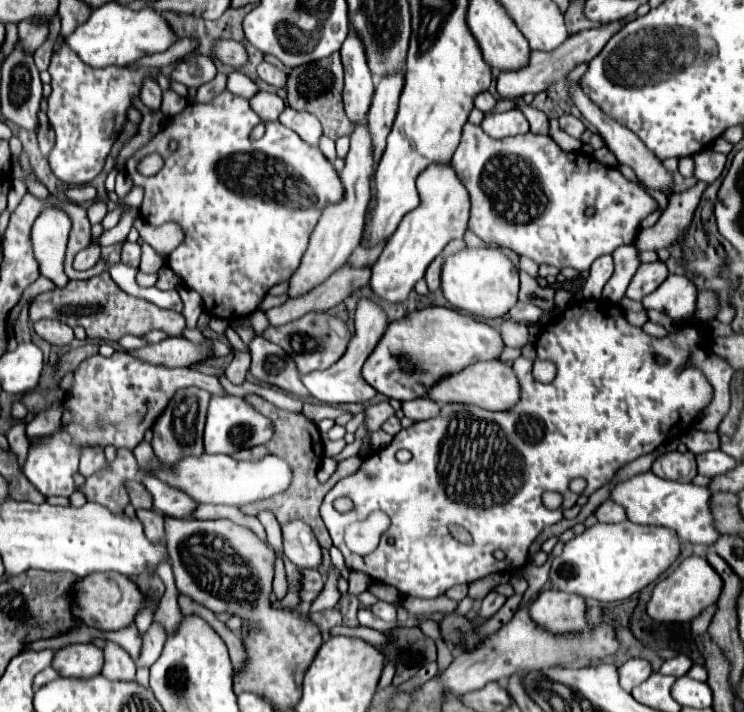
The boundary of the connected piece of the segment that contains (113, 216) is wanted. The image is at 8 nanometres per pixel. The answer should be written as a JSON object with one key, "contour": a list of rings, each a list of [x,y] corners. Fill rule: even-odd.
{"contour":[[[119,206],[119,208],[115,208],[115,210],[111,210],[111,212],[107,212],[107,216],[103,218],[101,222],[103,228],[105,230],[109,230],[109,228],[113,228],[113,226],[117,226],[119,224],[119,220],[121,220],[121,216],[123,216],[123,206]]]}

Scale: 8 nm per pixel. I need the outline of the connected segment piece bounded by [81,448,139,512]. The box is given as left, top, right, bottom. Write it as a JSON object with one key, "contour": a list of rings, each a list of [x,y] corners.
{"contour":[[[117,450],[117,458],[109,462],[109,466],[95,476],[87,478],[81,492],[85,492],[89,502],[97,502],[111,512],[123,512],[123,508],[129,504],[129,496],[125,492],[123,482],[129,478],[135,478],[139,474],[139,468],[135,464],[131,450]]]}

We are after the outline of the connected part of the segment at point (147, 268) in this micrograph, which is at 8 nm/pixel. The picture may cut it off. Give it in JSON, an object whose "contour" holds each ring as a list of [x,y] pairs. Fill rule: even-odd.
{"contour":[[[143,244],[143,256],[141,256],[141,272],[145,274],[151,274],[151,272],[157,272],[159,268],[163,266],[163,260],[161,256],[149,246],[149,244]]]}

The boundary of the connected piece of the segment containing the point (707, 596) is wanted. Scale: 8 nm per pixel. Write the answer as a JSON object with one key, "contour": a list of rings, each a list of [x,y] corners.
{"contour":[[[689,556],[689,558],[681,560],[681,564],[655,586],[651,600],[647,604],[647,614],[659,622],[693,620],[705,606],[713,604],[719,598],[721,586],[723,586],[723,582],[721,582],[719,574],[711,568],[711,564],[707,564],[705,558]]]}

